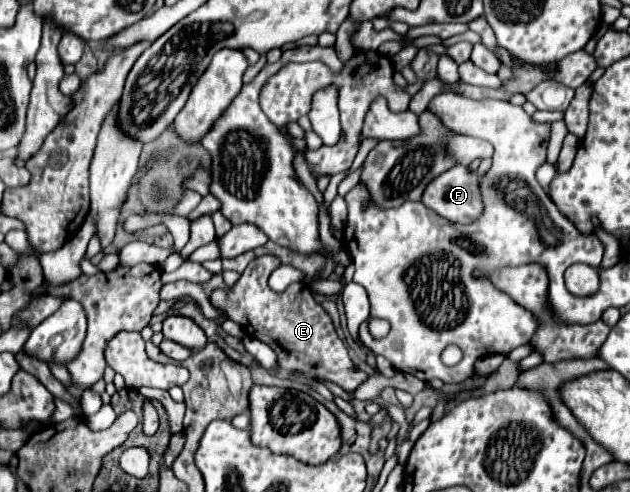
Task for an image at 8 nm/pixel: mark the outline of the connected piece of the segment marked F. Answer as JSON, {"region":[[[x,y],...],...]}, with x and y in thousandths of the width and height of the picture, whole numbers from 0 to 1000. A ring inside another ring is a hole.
{"region":[[[730,335],[695,356],[676,380],[670,409],[717,453],[749,453],[768,425],[759,356]]]}

